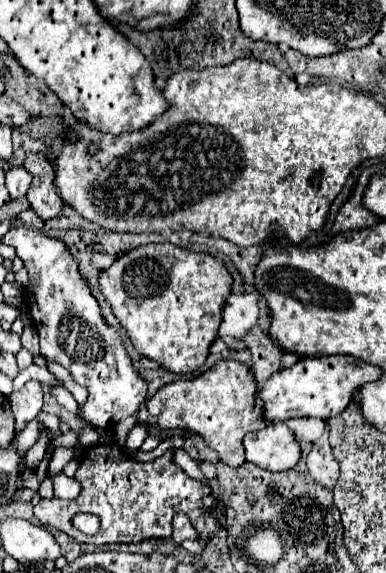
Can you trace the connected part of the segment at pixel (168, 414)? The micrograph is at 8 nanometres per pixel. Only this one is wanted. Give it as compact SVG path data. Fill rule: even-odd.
M220 360L204 374L192 380L170 382L146 402L150 416L158 428L180 428L200 434L208 446L212 446L220 458L238 468L244 464L242 436L246 432L258 432L262 424L262 410L256 408L256 380L248 366L234 360Z

